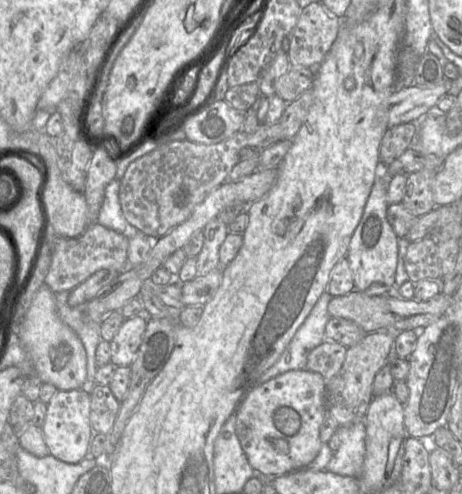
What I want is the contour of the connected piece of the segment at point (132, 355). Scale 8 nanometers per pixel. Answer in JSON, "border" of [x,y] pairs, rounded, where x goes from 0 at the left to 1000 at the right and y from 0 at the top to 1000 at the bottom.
{"border":[[[288,642],[268,650],[258,670],[238,690],[240,735],[258,741],[281,741],[294,727],[307,694],[318,650]]]}

